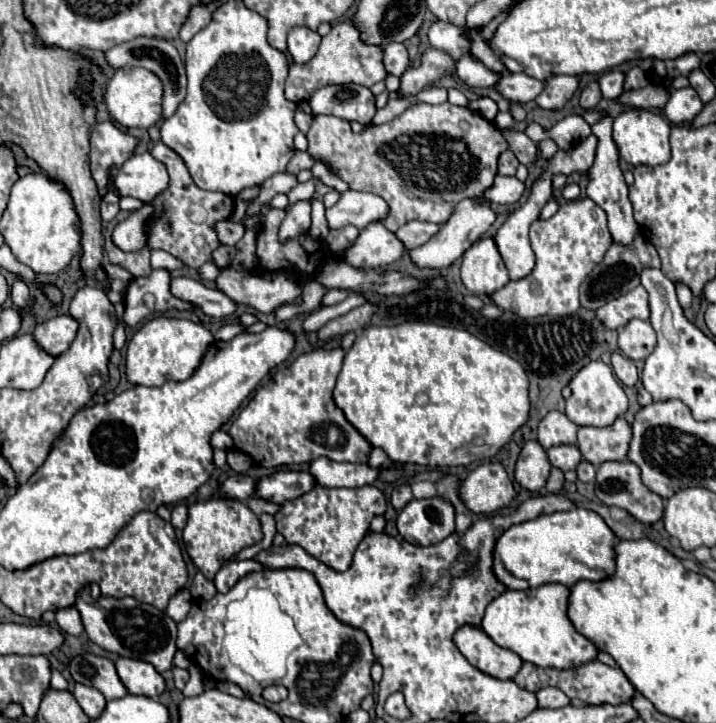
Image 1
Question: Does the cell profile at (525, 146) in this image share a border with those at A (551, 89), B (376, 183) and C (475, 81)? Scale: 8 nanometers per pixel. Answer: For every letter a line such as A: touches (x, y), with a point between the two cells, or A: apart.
A: apart
B: touches (504, 138)
C: apart

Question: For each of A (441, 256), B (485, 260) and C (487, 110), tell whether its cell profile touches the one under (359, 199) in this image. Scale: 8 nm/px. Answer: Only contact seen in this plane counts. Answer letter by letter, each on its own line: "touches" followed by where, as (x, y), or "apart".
A: apart
B: apart
C: apart

